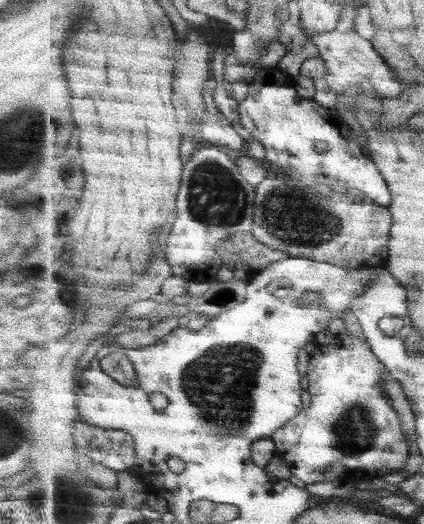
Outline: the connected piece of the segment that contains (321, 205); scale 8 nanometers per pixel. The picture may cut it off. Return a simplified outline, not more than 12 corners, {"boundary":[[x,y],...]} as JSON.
{"boundary":[[256,187],[251,233],[290,256],[385,268],[393,214],[368,198]]}

